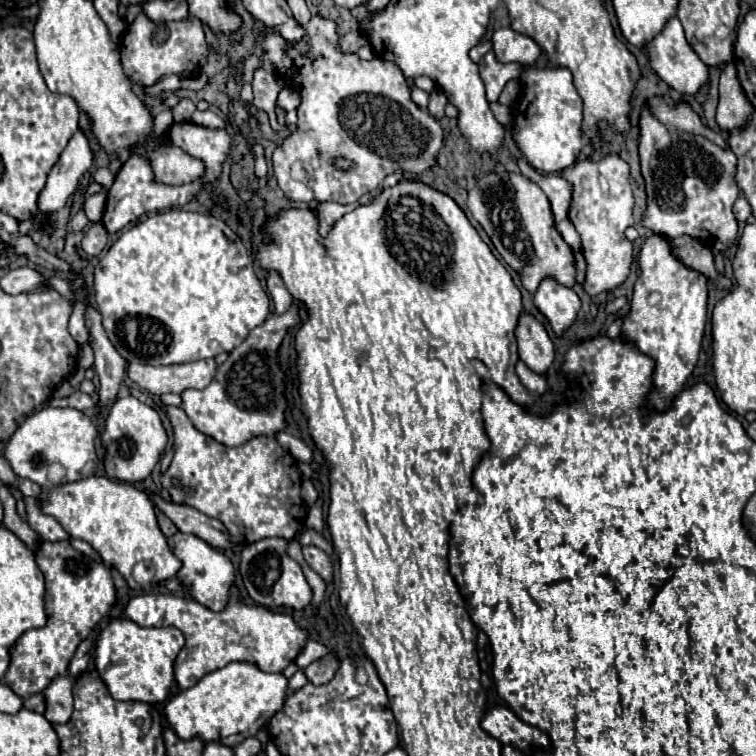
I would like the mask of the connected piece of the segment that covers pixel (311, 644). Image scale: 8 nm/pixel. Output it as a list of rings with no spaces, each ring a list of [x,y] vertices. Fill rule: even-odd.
[[[309,640],[295,659],[299,669],[304,670],[311,662],[321,659],[328,653],[328,648],[319,641]]]

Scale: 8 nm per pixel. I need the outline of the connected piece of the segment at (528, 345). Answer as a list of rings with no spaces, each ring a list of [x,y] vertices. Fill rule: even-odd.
[[[521,314],[517,326],[517,344],[519,358],[539,376],[545,376],[555,360],[555,350],[545,328],[529,314]]]

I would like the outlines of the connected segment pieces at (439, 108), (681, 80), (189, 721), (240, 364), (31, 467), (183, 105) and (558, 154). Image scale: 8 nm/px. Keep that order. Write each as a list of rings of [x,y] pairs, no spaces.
[[[435,88],[429,94],[429,112],[439,120],[445,114],[445,106],[447,106],[447,96],[439,88]]]
[[[677,18],[669,20],[669,24],[665,26],[665,32],[661,32],[661,36],[655,36],[651,40],[651,44],[647,48],[647,58],[653,66],[653,70],[659,74],[659,78],[665,80],[673,90],[677,90],[681,94],[695,96],[709,82],[709,70],[703,64],[703,60],[689,46],[689,42],[685,38],[685,32],[683,32],[683,26]]]
[[[227,664],[173,696],[165,706],[165,718],[181,740],[199,738],[205,744],[213,740],[233,748],[245,738],[255,736],[259,728],[283,708],[285,690],[287,678],[283,674],[265,674],[253,664]]]
[[[293,302],[285,314],[271,314],[265,324],[253,328],[243,344],[229,352],[229,358],[217,368],[213,382],[205,390],[185,390],[181,408],[195,428],[223,446],[241,446],[255,436],[275,436],[287,428],[285,410],[285,372],[279,366],[279,348],[287,332],[301,322],[299,304]]]
[[[39,408],[31,412],[5,442],[3,458],[19,478],[27,478],[41,488],[77,482],[94,475],[98,456],[95,452],[97,428],[91,418],[75,408]]]
[[[181,98],[181,102],[173,108],[173,120],[179,122],[189,122],[191,114],[195,112],[195,104],[189,98]]]
[[[527,68],[521,74],[523,96],[513,106],[515,142],[527,162],[541,174],[557,174],[575,164],[581,148],[583,102],[575,90],[571,72],[567,68]]]

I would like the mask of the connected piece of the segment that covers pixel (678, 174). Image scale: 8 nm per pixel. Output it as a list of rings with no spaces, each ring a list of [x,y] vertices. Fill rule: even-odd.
[[[655,98],[651,102],[651,112],[645,110],[641,114],[639,126],[641,172],[647,184],[647,212],[643,226],[663,236],[687,234],[697,240],[703,240],[707,246],[717,248],[721,252],[733,246],[737,238],[737,218],[733,216],[731,208],[739,196],[739,186],[735,178],[737,156],[727,148],[725,140],[707,126],[703,126],[699,116],[687,104],[671,108],[661,98]],[[669,128],[677,132],[671,132]]]

